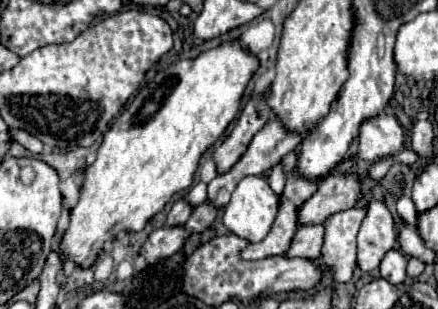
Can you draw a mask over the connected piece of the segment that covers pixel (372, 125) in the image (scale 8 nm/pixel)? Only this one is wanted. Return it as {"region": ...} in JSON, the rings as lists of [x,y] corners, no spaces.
{"region":[[[379,114],[371,120],[365,120],[359,130],[359,152],[357,156],[363,160],[379,160],[401,150],[403,128],[395,116]]]}

